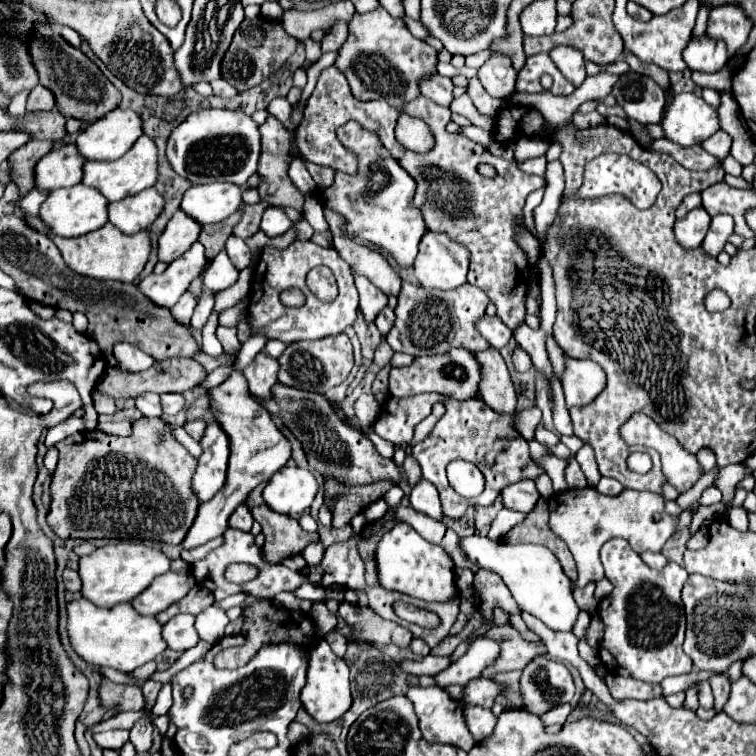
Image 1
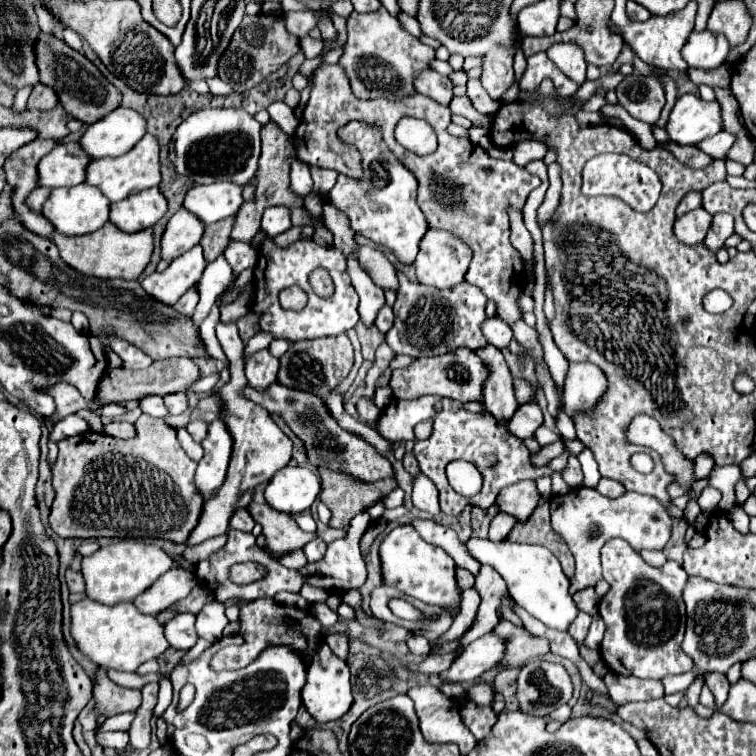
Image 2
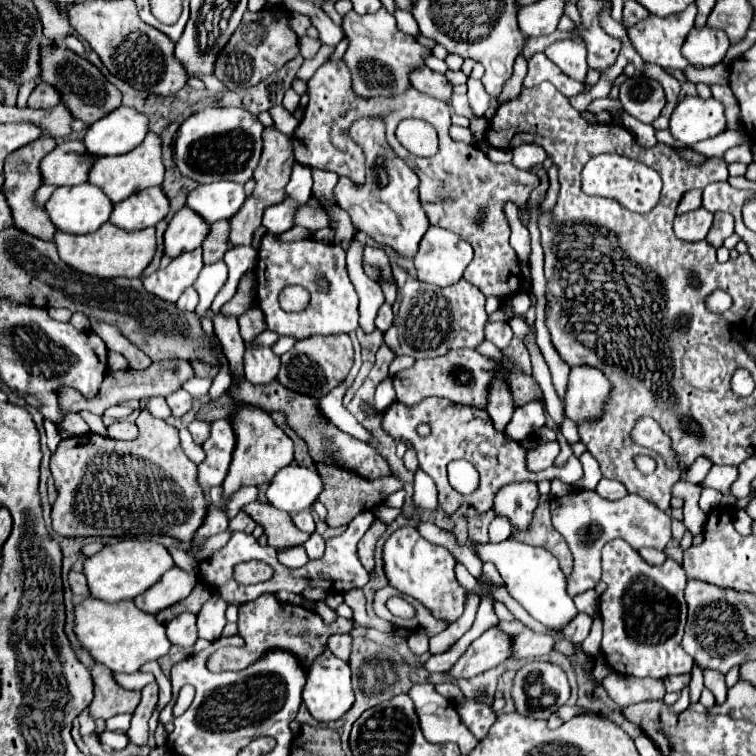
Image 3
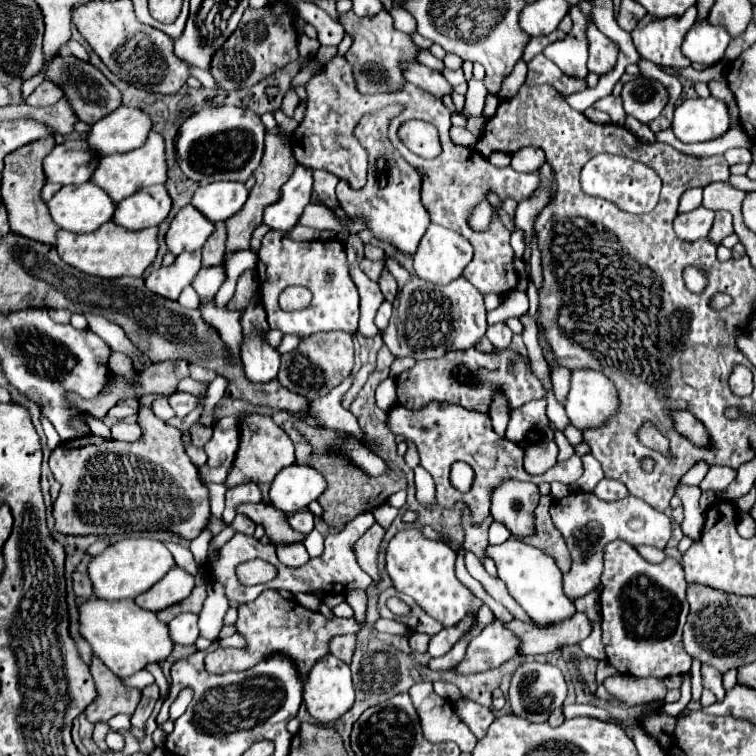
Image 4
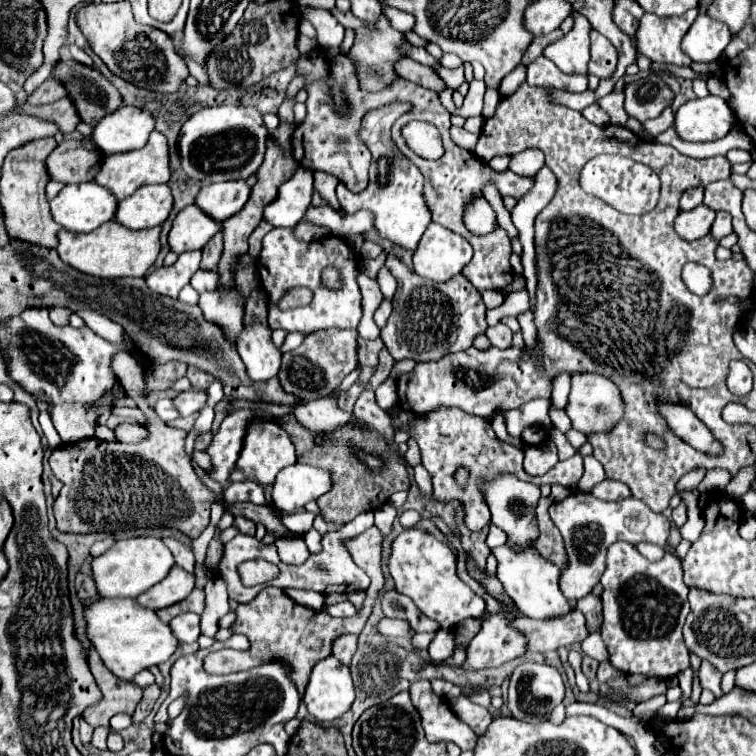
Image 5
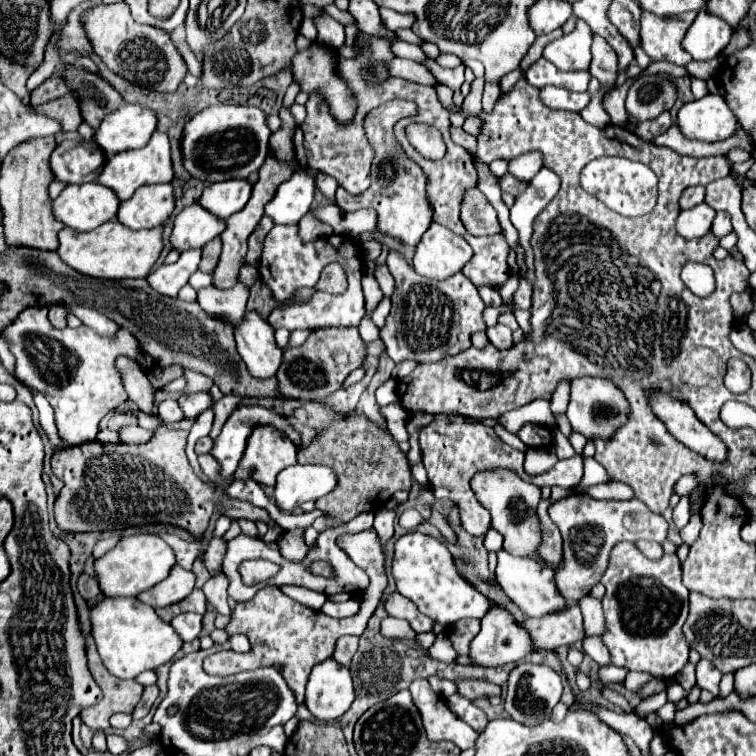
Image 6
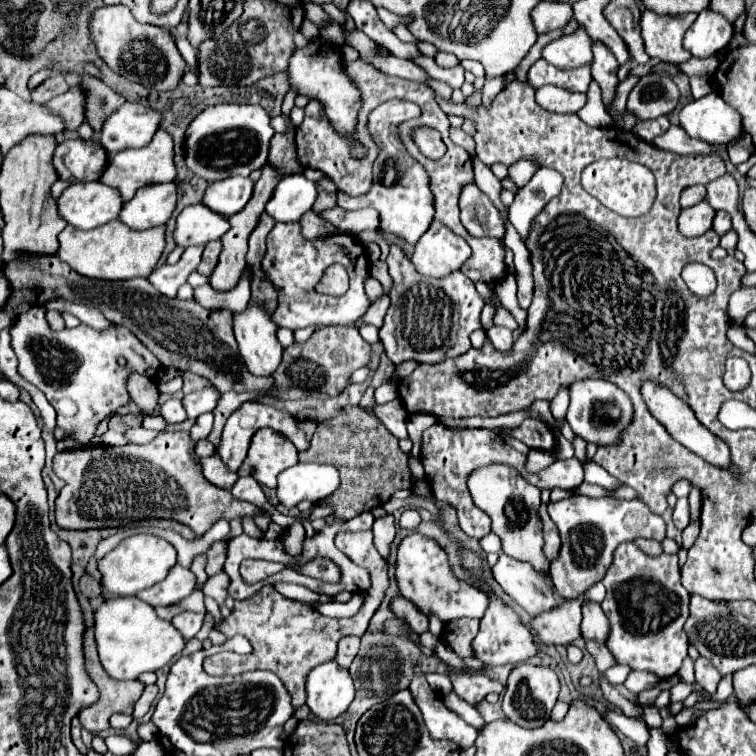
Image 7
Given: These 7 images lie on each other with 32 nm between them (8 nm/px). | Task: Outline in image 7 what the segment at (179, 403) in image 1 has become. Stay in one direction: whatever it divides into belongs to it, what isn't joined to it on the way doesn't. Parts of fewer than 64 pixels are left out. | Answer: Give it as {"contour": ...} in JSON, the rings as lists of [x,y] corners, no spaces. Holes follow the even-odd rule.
{"contour":[[[204,388],[204,390],[198,390],[198,392],[192,392],[192,394],[184,396],[182,404],[184,404],[184,410],[186,410],[188,418],[196,420],[200,414],[212,412],[218,398],[220,398],[220,394],[214,388]]]}

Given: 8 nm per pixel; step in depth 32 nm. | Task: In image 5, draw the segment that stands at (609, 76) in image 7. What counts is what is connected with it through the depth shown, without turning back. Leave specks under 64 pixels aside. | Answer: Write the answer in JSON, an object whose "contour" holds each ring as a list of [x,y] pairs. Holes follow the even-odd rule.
{"contour":[[[590,30],[590,40],[592,40],[592,46],[590,46],[590,74],[598,76],[598,78],[608,78],[614,68],[616,68],[616,48],[612,46],[612,42],[608,38],[604,38],[598,30]]]}

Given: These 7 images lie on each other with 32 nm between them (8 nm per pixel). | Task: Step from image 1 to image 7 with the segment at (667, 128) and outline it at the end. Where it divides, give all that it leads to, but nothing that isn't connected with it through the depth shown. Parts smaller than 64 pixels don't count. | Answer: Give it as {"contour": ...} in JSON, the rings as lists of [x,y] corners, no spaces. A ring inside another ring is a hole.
{"contour":[[[716,92],[686,104],[680,110],[680,126],[690,138],[708,144],[726,144],[740,136],[740,114]]]}

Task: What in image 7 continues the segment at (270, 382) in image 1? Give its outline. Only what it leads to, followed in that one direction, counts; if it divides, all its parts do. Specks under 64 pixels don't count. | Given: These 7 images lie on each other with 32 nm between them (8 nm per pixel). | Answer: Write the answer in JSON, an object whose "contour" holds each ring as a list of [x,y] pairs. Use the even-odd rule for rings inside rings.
{"contour":[[[246,308],[234,316],[234,336],[238,352],[248,372],[254,376],[272,376],[282,360],[282,346],[276,340],[276,324],[262,308]]]}

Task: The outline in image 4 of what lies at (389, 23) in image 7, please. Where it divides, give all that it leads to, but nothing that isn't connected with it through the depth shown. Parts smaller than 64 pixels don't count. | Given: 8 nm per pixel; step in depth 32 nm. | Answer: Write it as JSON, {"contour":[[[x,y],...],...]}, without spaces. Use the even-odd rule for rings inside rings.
{"contour":[[[396,6],[389,13],[394,20],[394,27],[397,30],[408,35],[416,32],[416,20],[408,11]]]}

